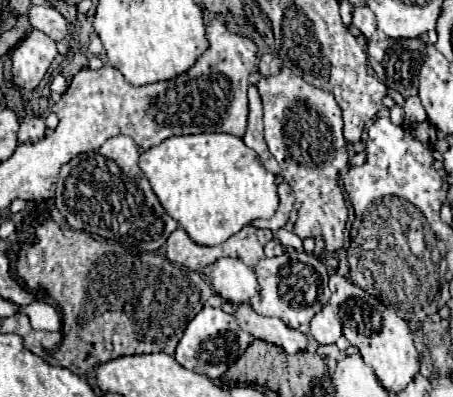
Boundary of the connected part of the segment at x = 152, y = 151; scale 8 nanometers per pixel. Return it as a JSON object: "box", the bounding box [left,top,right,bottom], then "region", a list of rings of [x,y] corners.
{"box":[139,134,279,246],"region":[[[195,134],[195,136],[173,136],[155,148],[149,148],[139,158],[139,168],[151,182],[165,212],[175,218],[183,230],[201,246],[215,246],[237,234],[243,226],[257,218],[271,218],[279,206],[275,176],[267,172],[245,142],[233,134]]]}

